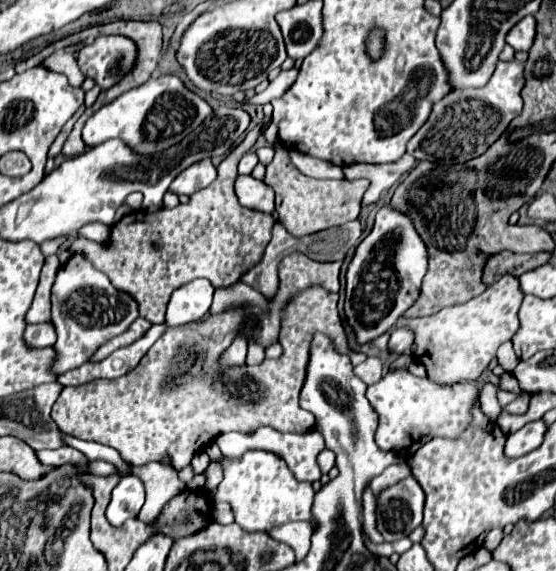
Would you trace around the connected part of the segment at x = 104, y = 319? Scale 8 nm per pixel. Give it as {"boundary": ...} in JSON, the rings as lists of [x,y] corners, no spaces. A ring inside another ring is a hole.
{"boundary":[[[72,255],[68,263],[60,267],[56,285],[52,287],[52,323],[58,333],[54,349],[60,353],[56,359],[56,373],[66,373],[90,361],[100,345],[126,331],[136,317],[138,307],[132,297],[118,291],[102,271],[92,267],[90,261]]]}

